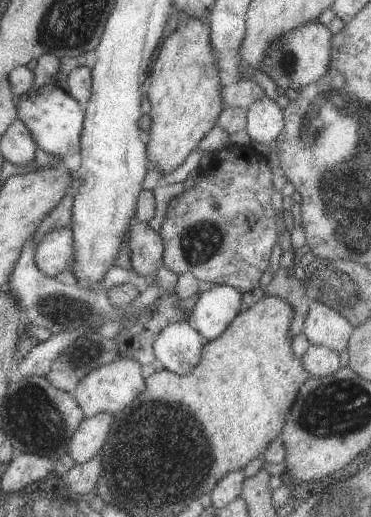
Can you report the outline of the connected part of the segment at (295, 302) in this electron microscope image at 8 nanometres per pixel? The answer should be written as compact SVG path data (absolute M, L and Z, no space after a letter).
M280 269L272 277L272 281L264 287L264 295L284 299L294 311L294 317L292 317L292 321L288 325L288 335L294 339L298 333L302 333L302 325L304 325L308 309L310 309L310 299L306 297L304 281L288 279L286 269Z

